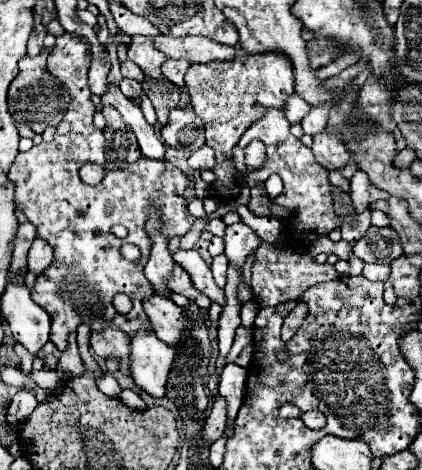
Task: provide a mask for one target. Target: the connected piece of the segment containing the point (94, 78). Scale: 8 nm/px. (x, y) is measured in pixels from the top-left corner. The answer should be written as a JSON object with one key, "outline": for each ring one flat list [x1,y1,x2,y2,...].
{"outline":[[93,60,88,71,89,87,93,95,101,97,107,91,107,75,109,75,109,63,101,65]]}

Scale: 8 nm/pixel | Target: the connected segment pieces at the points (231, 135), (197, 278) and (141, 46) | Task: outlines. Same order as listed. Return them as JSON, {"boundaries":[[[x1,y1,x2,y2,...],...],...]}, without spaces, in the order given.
{"boundaries":[[[265,53,265,55,237,55,231,63,192,64,185,73,185,85,191,95,191,103,195,113,205,121,205,139,207,145,215,149,217,163,231,157,231,149,237,145,241,135,263,117,267,109,285,109,287,97,295,93,293,89,293,67,285,55,279,53]],[[179,249,175,255,173,255,175,263,181,265,193,279,193,285,203,291,213,303,225,307,225,291,221,287,217,287,217,283,213,281,213,275,211,275,211,269,209,265,199,257,199,253,195,249,191,251,183,251]],[[135,35,133,37,133,43,127,51,129,59,133,63,137,63,141,67,141,71,147,75,147,77,153,77,153,79,163,79,161,75,161,63,167,59,165,53,157,51,151,43,149,37,143,37,143,35]]]}

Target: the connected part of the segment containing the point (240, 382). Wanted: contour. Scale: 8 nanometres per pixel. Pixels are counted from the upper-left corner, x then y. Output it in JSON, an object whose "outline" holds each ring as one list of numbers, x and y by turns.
{"outline":[[229,363,221,373,219,395,227,399,227,439,231,439,235,433,237,411,245,397,245,377,247,377,247,369,235,363]]}

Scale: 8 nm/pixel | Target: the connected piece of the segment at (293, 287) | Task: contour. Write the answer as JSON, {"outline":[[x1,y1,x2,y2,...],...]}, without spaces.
{"outline":[[263,241,255,251,255,263,253,263,253,277,251,277,251,289,253,299,259,307,275,307,287,301,297,301,309,287,339,279,339,273,329,263,315,263,315,259,307,251,295,251,295,249,279,249,273,243]]}

